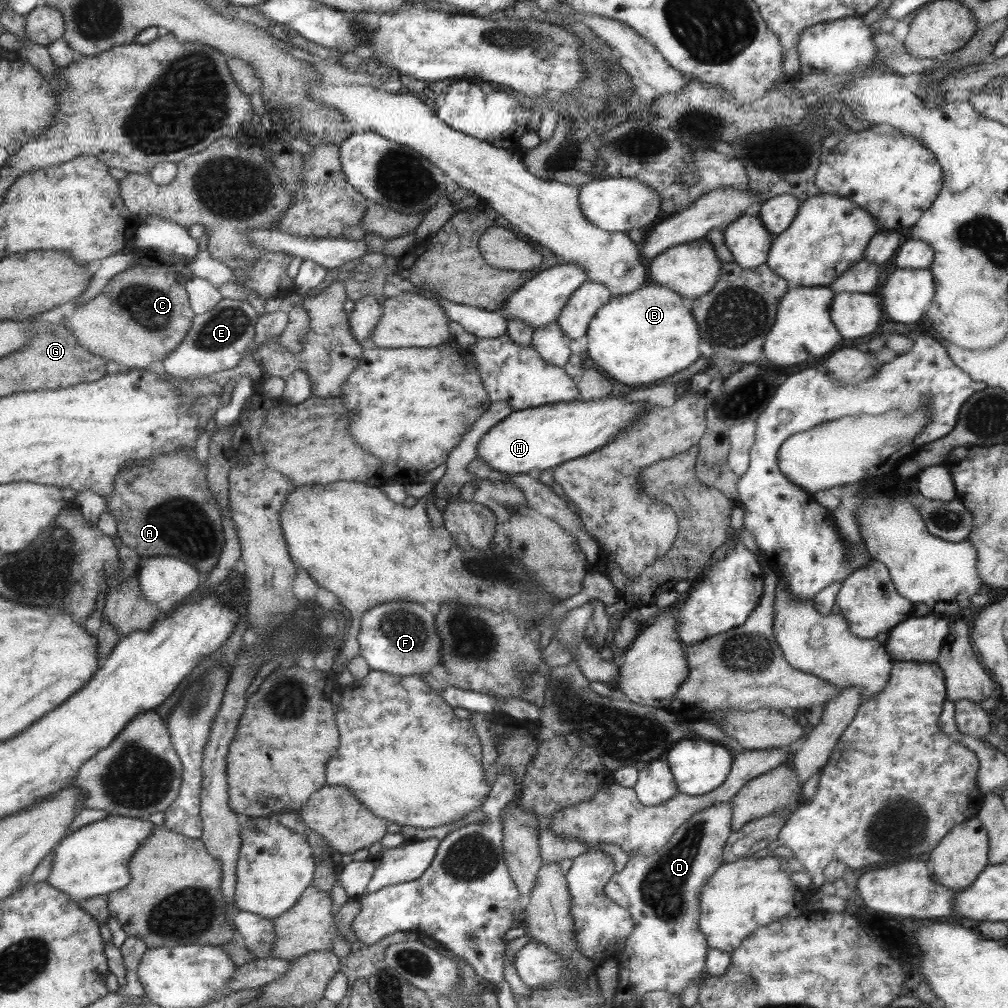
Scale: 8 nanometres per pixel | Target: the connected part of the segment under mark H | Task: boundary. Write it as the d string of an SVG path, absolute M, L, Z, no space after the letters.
M603 397L593 401L547 404L511 411L479 438L476 456L490 470L501 474L536 476L541 471L596 451L607 440L645 410L643 402L627 404L623 398Z

